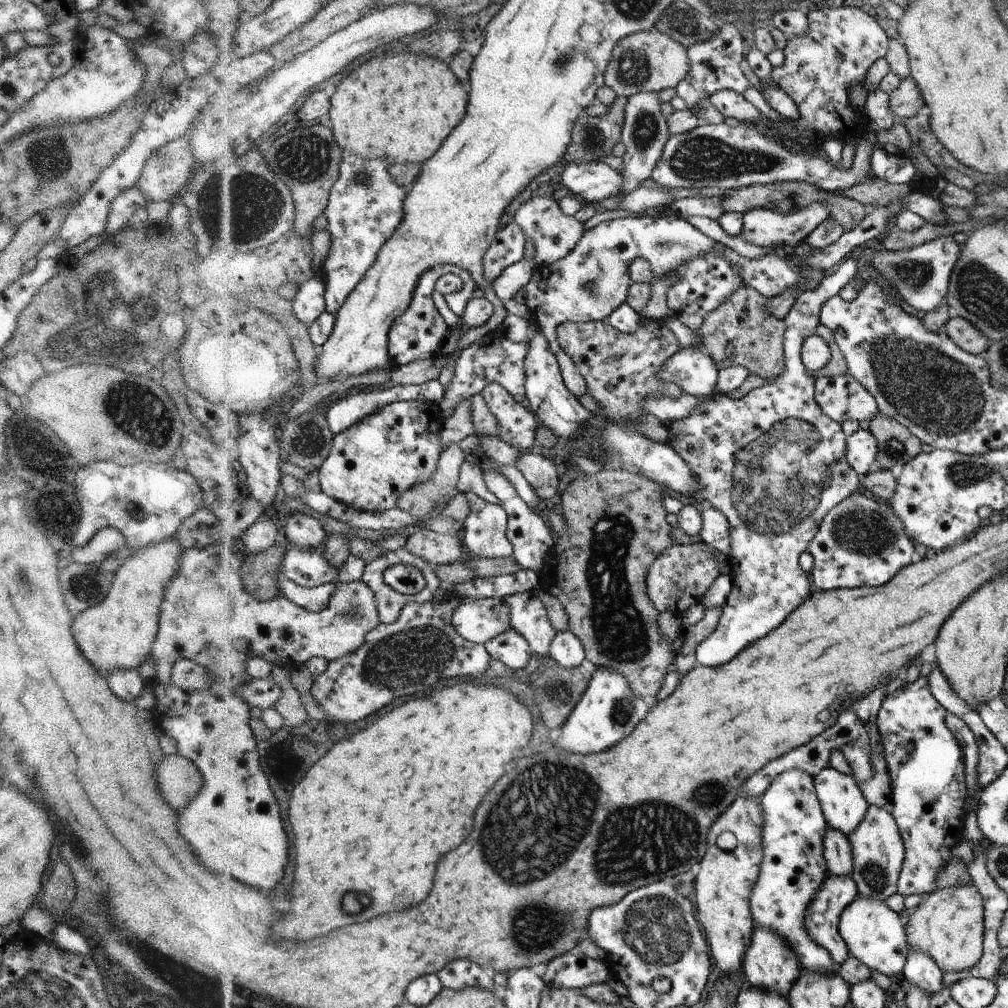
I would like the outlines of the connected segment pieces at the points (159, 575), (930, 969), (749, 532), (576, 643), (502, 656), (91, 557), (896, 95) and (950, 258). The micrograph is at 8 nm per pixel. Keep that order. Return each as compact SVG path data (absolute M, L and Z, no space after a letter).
M173 538L164 540L160 544L150 544L139 548L137 554L134 554L114 573L114 580L106 598L75 617L71 628L72 636L84 654L84 658L94 664L96 672L102 678L108 678L110 672L114 670L137 669L149 657L158 632L158 614L160 614L159 608L164 598L164 590L166 584L178 573L180 558L184 550L180 542L176 542Z
M910 948L910 958L906 961L902 975L910 986L918 986L920 990L927 992L928 996L934 996L942 990L943 974L938 964L934 964L934 960L922 950Z
M852 257L846 258L840 268L833 274L826 276L824 280L821 280L814 288L814 290L806 290L806 292L800 293L798 300L794 303L794 306L790 309L790 312L783 318L784 324L786 324L786 332L784 332L784 372L774 379L774 382L766 384L759 388L750 390L744 397L740 399L732 399L726 396L716 396L712 400L704 400L698 404L698 408L688 416L688 418L682 418L682 420L673 420L668 424L669 434L674 434L672 440L667 440L666 443L673 448L674 452L686 462L690 472L694 476L698 476L698 494L691 494L698 502L706 500L710 502L716 510L720 510L724 513L724 516L728 518L730 524L730 556L728 557L728 564L730 564L730 576L734 584L732 592L729 594L729 601L726 602L726 606L721 608L721 616L718 621L718 626L696 647L696 660L698 664L710 667L720 666L720 664L726 664L733 661L737 657L737 654L744 650L747 646L753 645L754 642L760 641L766 634L770 634L773 630L776 630L778 626L782 624L796 610L800 605L809 600L810 596L810 578L806 574L805 570L802 570L800 563L800 554L805 552L809 548L809 542L817 536L818 529L821 526L821 522L825 520L826 514L838 506L840 502L844 501L853 492L861 490L862 477L854 470L853 466L850 466L848 461L848 436L845 434L844 427L841 423L831 419L829 415L818 406L816 399L816 386L815 379L809 370L804 366L801 359L801 348L804 344L804 340L809 336L815 335L818 325L821 324L821 309L824 308L825 302L836 296L852 278L857 274L858 269L856 267L857 261Z
M557 632L550 643L549 655L564 668L575 668L586 658L585 645L573 632Z
M514 629L506 630L500 637L486 642L485 649L494 660L504 662L509 668L519 670L526 666L528 660L535 654L529 646L528 640L523 634L514 632Z
M113 526L101 528L82 548L73 548L70 560L74 563L98 564L125 547L124 535Z
M912 76L901 80L900 86L889 94L890 110L896 114L897 119L905 119L918 114L922 106L926 104L922 98L921 88Z
M939 236L922 246L909 250L884 250L872 256L872 266L876 272L880 272L884 278L888 279L888 284L906 300L912 308L920 312L930 312L938 310L943 304L945 296L949 292L949 278L957 266L957 261L961 258L961 253L965 252L962 242L952 236Z

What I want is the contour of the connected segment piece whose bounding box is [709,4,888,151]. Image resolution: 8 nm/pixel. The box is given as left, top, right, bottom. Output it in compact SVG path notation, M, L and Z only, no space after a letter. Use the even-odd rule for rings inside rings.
M836 4L836 8L810 11L806 16L808 32L787 39L782 51L784 62L772 68L772 78L776 84L786 89L798 108L800 120L784 118L788 122L794 122L795 126L775 123L740 93L729 89L709 96L710 102L723 115L732 116L741 123L768 125L772 130L778 130L778 138L786 138L802 149L820 151L826 140L830 140L832 136L844 141L846 138L840 133L844 128L850 128L850 136L852 132L856 132L856 136L868 135L870 132L866 127L865 109L855 109L851 103L851 89L853 86L861 86L863 94L866 93L863 89L866 73L876 60L886 56L888 36L872 16L862 14L860 9L852 8L848 4ZM803 131L809 131L810 136L802 137Z

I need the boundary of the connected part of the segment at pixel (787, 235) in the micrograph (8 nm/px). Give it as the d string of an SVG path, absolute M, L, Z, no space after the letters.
M820 202L810 204L810 206L790 214L782 214L767 208L754 208L754 210L743 214L743 226L738 236L744 242L750 242L750 244L760 246L760 248L778 248L778 246L794 248L814 232L819 221L830 217L829 207L822 206Z

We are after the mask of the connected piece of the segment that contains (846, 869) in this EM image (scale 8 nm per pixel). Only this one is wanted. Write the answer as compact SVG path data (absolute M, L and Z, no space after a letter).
M828 828L825 834L825 860L828 863L828 875L852 875L852 849L847 835L840 830Z

